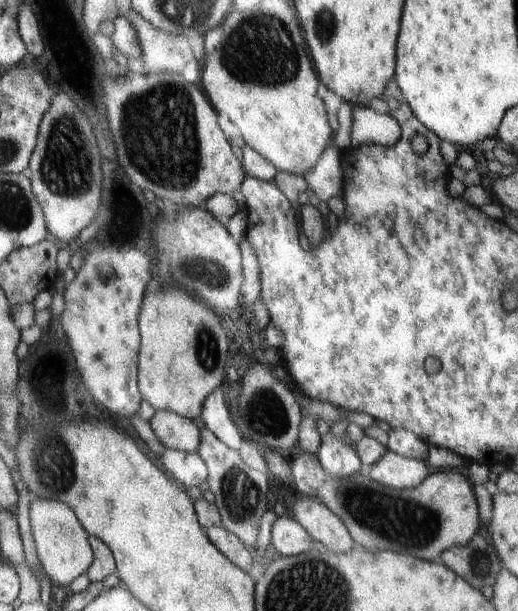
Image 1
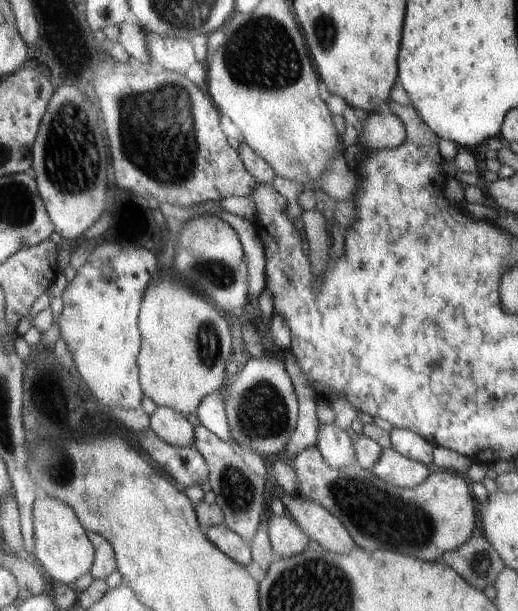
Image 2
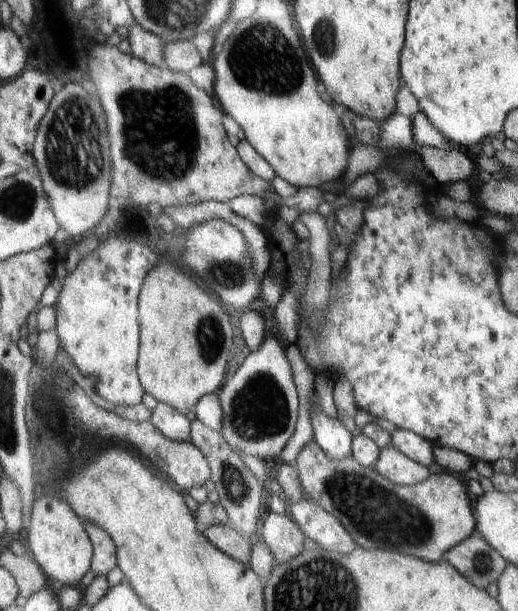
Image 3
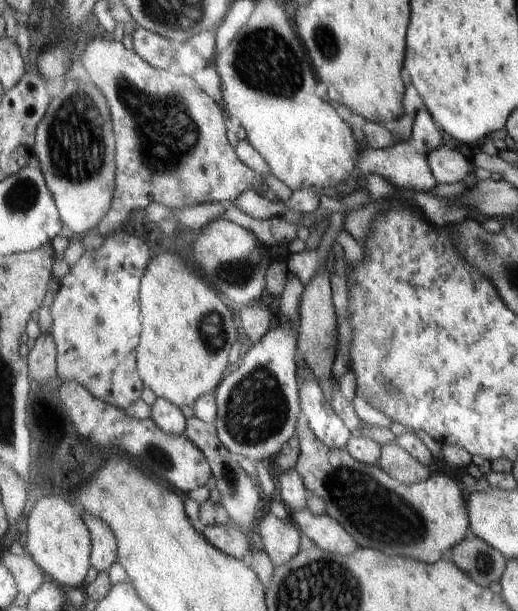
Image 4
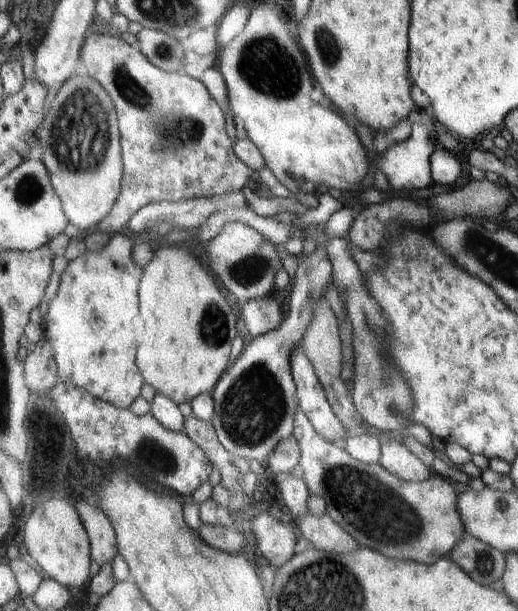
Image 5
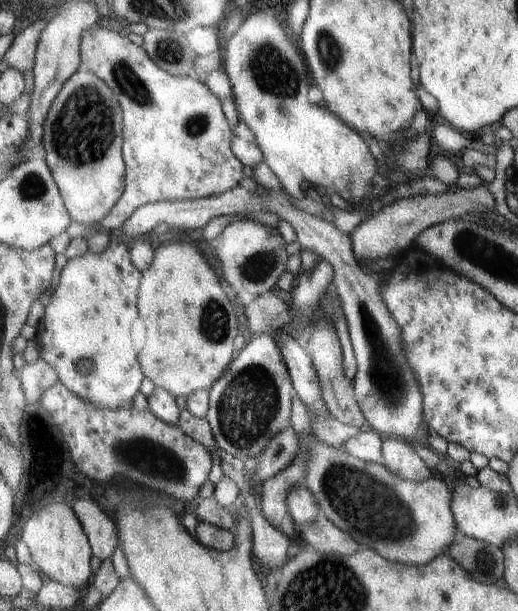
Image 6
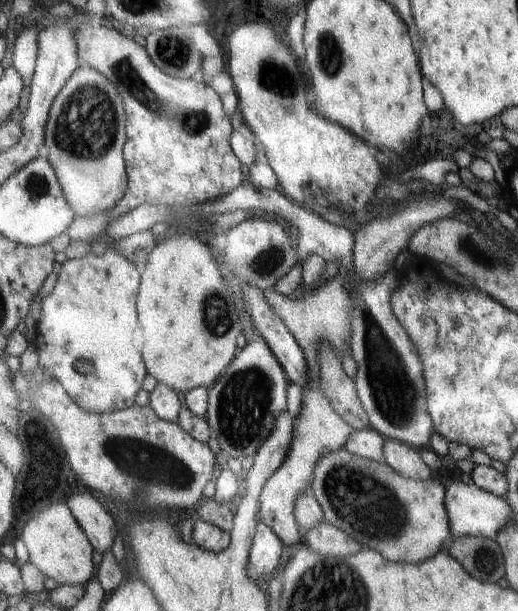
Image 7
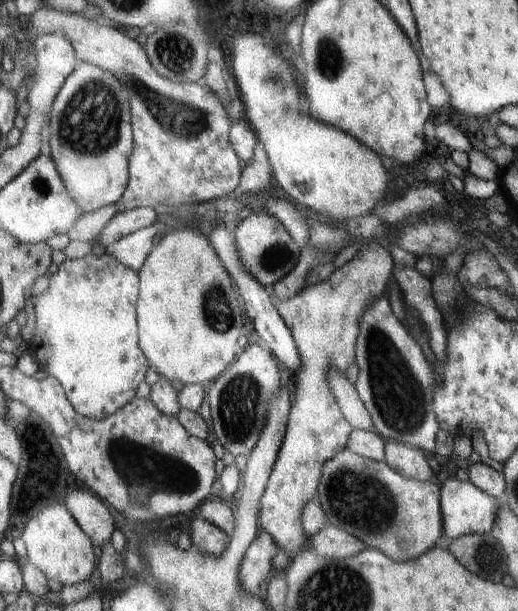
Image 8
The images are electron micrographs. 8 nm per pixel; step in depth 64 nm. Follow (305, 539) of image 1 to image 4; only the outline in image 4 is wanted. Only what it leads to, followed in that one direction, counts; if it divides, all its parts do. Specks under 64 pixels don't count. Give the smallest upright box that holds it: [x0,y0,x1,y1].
[258,513,301,567]

